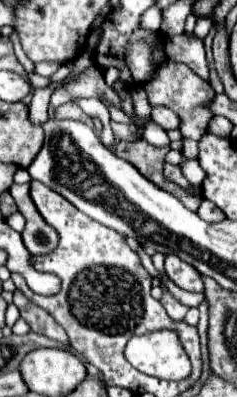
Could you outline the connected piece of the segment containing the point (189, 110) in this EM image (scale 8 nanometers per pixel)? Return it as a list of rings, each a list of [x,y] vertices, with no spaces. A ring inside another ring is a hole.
[[[166,61],[160,65],[160,69],[156,71],[156,79],[150,83],[144,83],[144,89],[148,93],[148,101],[152,107],[156,105],[164,105],[168,109],[172,109],[178,119],[180,119],[180,133],[182,137],[200,141],[200,137],[206,133],[208,123],[212,119],[212,113],[208,109],[210,101],[214,99],[214,89],[202,81],[194,71],[190,71],[184,63],[174,63],[174,61]]]

